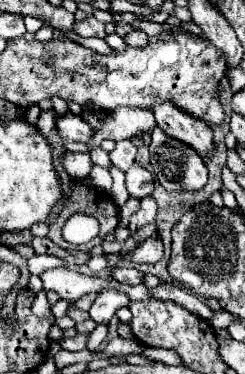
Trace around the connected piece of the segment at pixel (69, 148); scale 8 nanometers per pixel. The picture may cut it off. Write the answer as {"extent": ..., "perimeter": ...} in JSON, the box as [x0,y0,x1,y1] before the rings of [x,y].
{"extent":[63,107,156,153],"perimeter":[[[118,107],[112,113],[106,115],[102,129],[94,131],[92,139],[88,143],[73,142],[63,139],[63,147],[67,152],[90,153],[92,149],[100,147],[102,141],[112,139],[112,141],[122,141],[134,137],[138,131],[148,131],[154,129],[156,121],[150,109],[142,107]]]}

